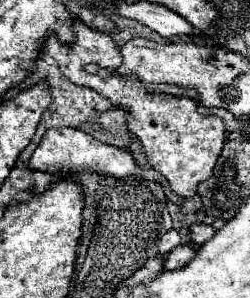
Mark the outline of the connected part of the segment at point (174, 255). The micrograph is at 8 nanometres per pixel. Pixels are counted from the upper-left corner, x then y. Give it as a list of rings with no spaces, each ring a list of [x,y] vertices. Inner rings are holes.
[[[178,245],[164,257],[164,269],[180,269],[194,257],[192,245]]]

